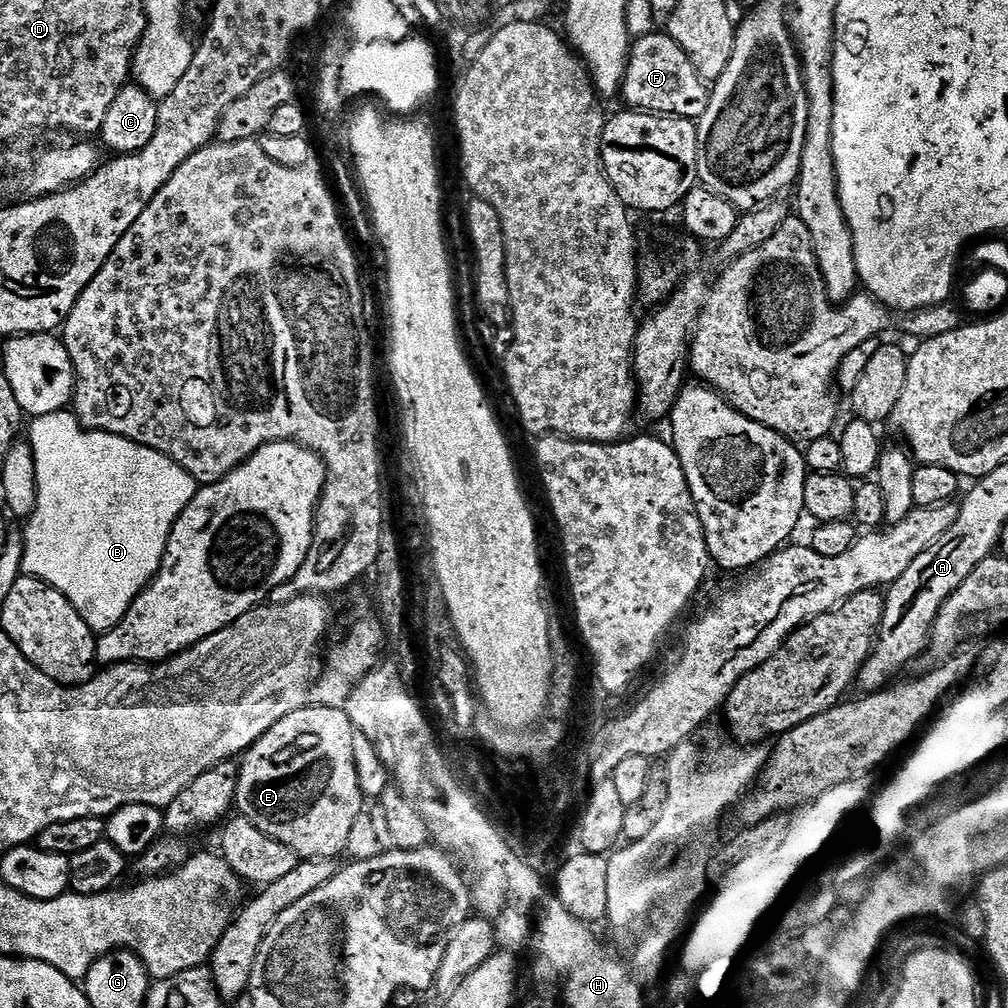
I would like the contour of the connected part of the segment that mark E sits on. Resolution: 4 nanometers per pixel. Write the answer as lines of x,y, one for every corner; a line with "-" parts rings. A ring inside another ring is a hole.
310,706
304,709
296,709
292,714
284,716
270,730
264,733
249,750
243,753
238,764
237,790
234,798
235,809
239,812
239,815
245,816
250,822
255,824
262,833
292,849
299,859
337,859
336,856
340,852
342,854
345,851
354,820
358,818
360,813
363,813
366,805
366,797
364,798
362,794
362,786
356,764
356,738
358,739
357,731
344,708

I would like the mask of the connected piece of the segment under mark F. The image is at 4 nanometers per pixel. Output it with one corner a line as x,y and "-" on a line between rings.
655,30
631,43
620,91
629,109
698,120
709,106
710,93
687,52
667,32

